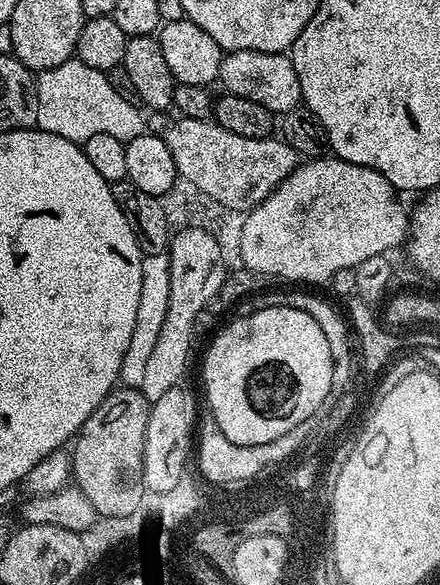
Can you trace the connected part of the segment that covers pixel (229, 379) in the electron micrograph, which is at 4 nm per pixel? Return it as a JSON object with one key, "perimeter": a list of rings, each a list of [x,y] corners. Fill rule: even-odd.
{"perimeter":[[[278,306],[260,308],[249,316],[232,320],[212,340],[204,356],[204,392],[208,395],[207,411],[218,422],[222,434],[230,442],[242,446],[265,444],[298,426],[303,420],[311,421],[312,415],[325,406],[332,389],[334,365],[330,342],[322,334],[322,326],[297,308]]]}

